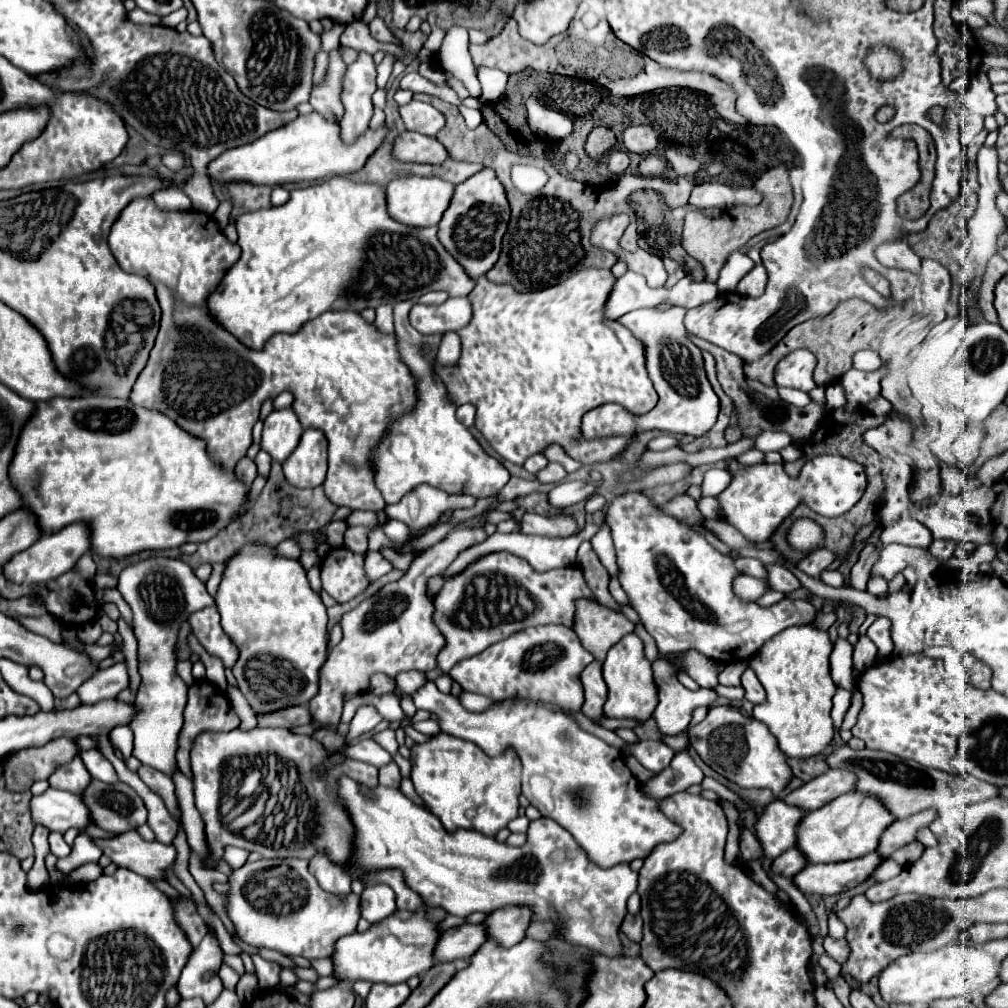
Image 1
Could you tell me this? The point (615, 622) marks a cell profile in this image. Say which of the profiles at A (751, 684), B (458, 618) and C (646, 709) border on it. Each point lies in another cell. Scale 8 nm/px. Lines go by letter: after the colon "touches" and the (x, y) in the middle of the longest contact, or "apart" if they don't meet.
A: apart
B: touches (575, 608)
C: touches (615, 644)

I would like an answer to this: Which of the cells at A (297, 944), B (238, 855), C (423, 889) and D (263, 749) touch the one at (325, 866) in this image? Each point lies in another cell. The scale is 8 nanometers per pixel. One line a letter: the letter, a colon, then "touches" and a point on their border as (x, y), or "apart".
A: touches (321, 886)
B: apart
C: touches (348, 873)
D: touches (328, 858)

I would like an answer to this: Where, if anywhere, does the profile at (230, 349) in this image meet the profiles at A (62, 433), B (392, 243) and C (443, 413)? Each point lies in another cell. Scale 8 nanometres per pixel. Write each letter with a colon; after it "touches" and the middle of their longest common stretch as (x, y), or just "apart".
A: touches (184, 430)
B: touches (273, 334)
C: touches (396, 419)

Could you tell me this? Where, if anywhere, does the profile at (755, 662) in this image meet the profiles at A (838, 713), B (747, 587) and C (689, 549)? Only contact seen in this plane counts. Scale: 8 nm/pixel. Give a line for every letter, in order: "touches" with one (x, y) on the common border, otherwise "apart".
A: touches (831, 708)
B: apart
C: touches (777, 634)

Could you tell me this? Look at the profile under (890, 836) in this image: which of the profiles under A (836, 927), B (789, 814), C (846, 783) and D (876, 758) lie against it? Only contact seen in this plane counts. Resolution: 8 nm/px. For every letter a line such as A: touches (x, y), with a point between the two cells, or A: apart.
A: apart
B: apart
C: apart
D: touches (910, 815)

